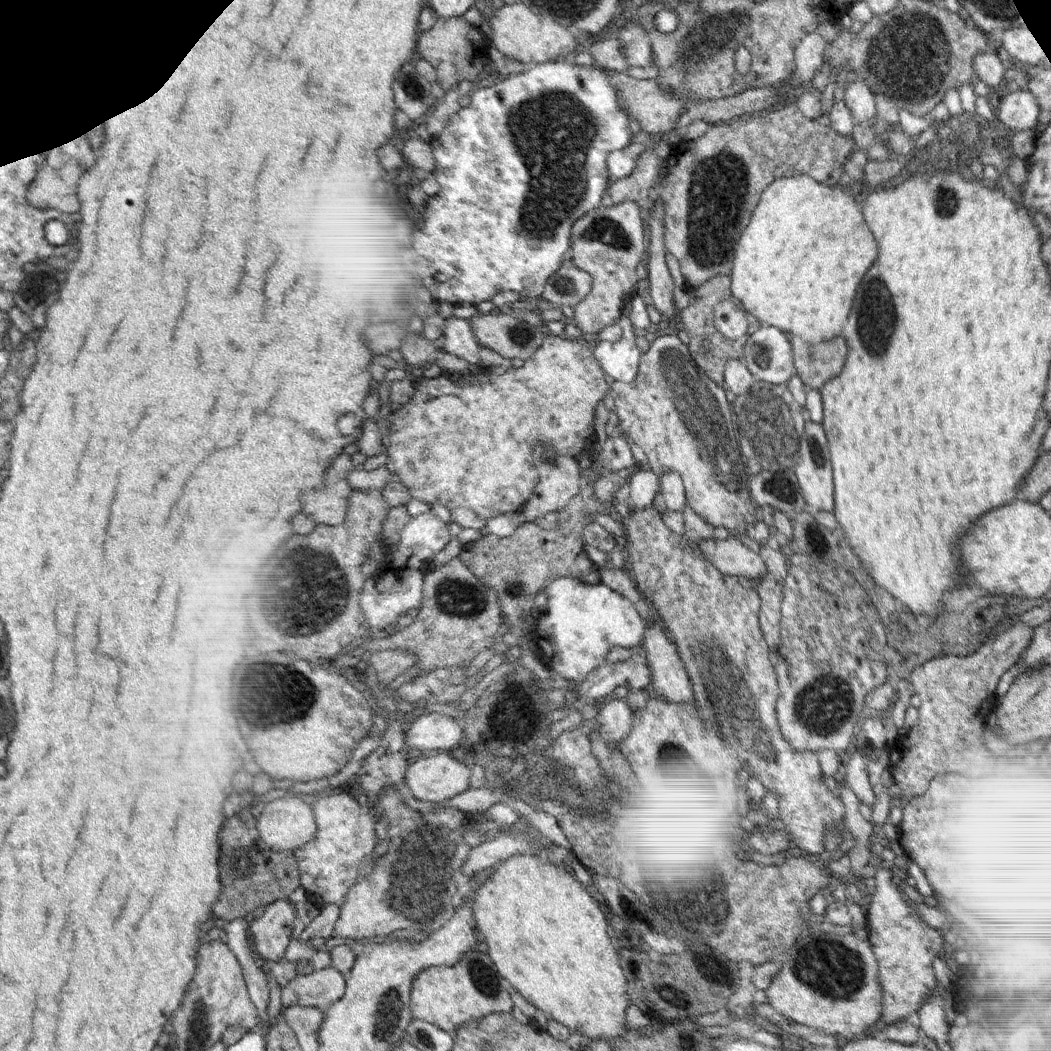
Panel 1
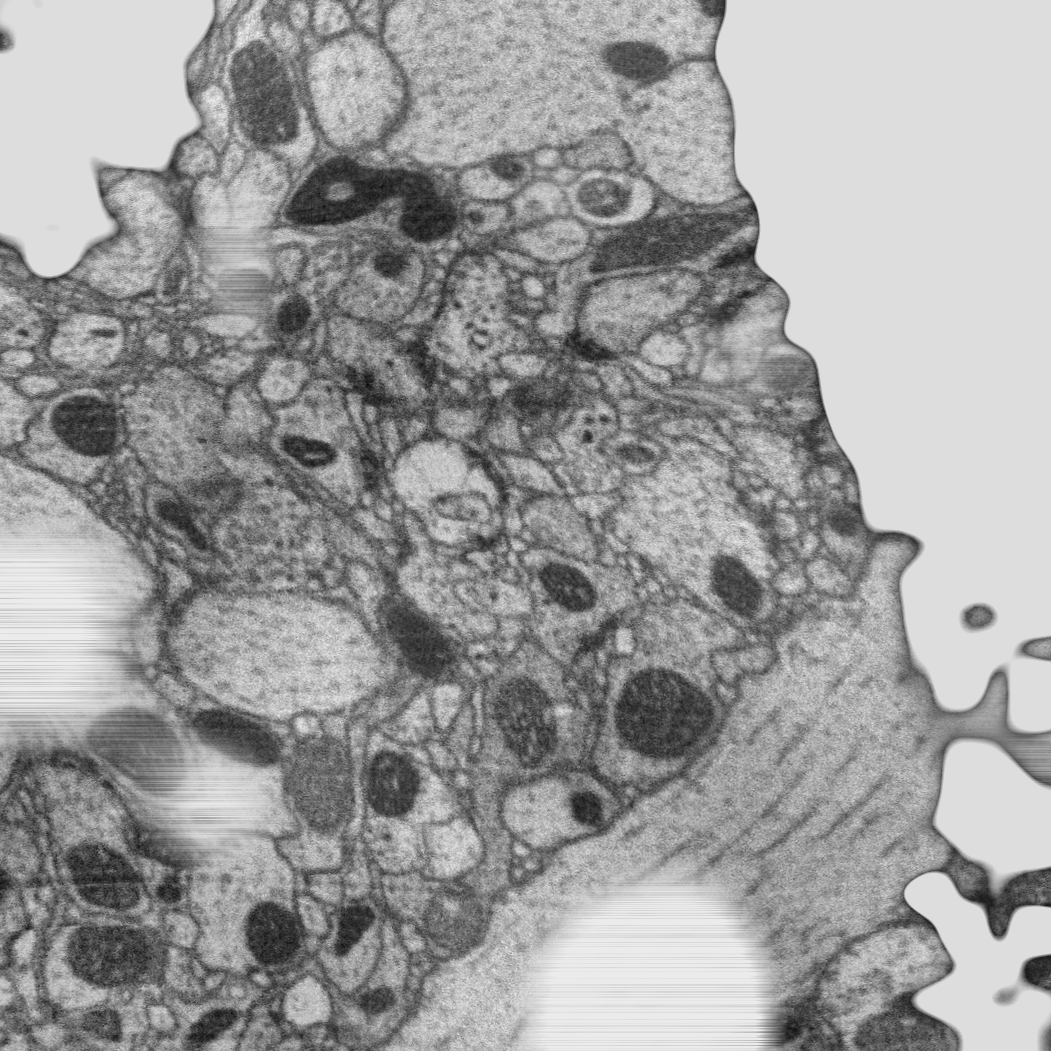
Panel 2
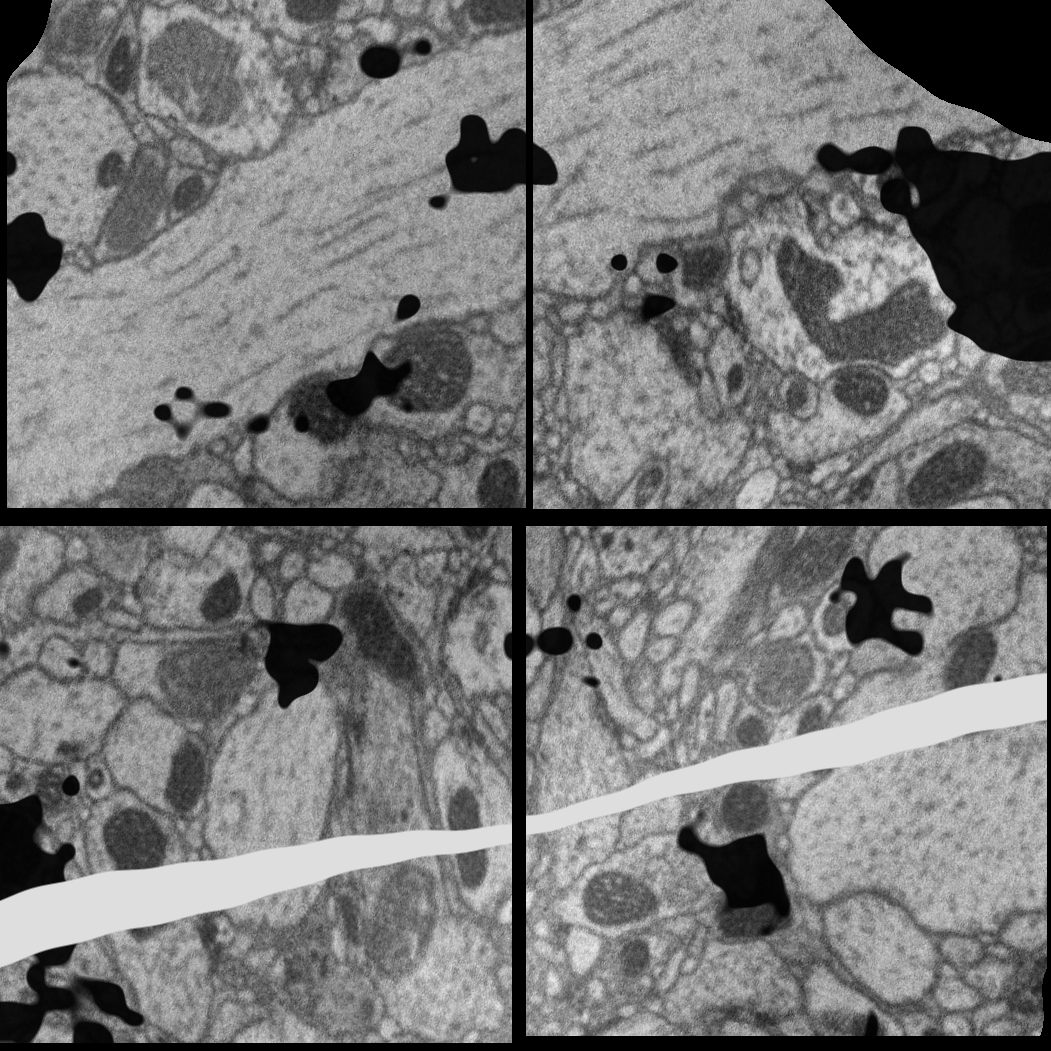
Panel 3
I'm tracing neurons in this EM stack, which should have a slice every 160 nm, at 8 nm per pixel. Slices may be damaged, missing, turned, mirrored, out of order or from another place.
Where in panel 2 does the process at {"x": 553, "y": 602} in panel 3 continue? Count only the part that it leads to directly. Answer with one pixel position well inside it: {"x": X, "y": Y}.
{"x": 526, "y": 473}

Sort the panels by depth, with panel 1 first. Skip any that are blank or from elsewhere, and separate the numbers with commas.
1, 3, 2

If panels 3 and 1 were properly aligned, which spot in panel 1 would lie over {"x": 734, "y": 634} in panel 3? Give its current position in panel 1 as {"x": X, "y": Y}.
{"x": 719, "y": 432}

